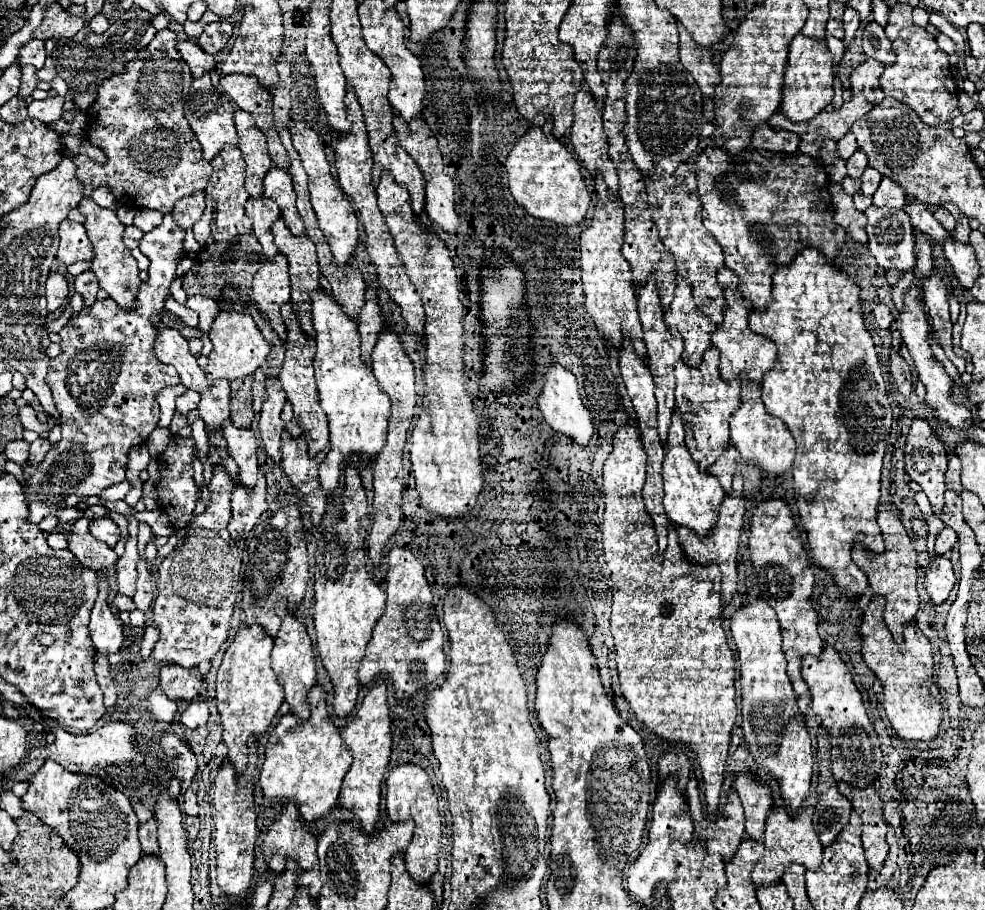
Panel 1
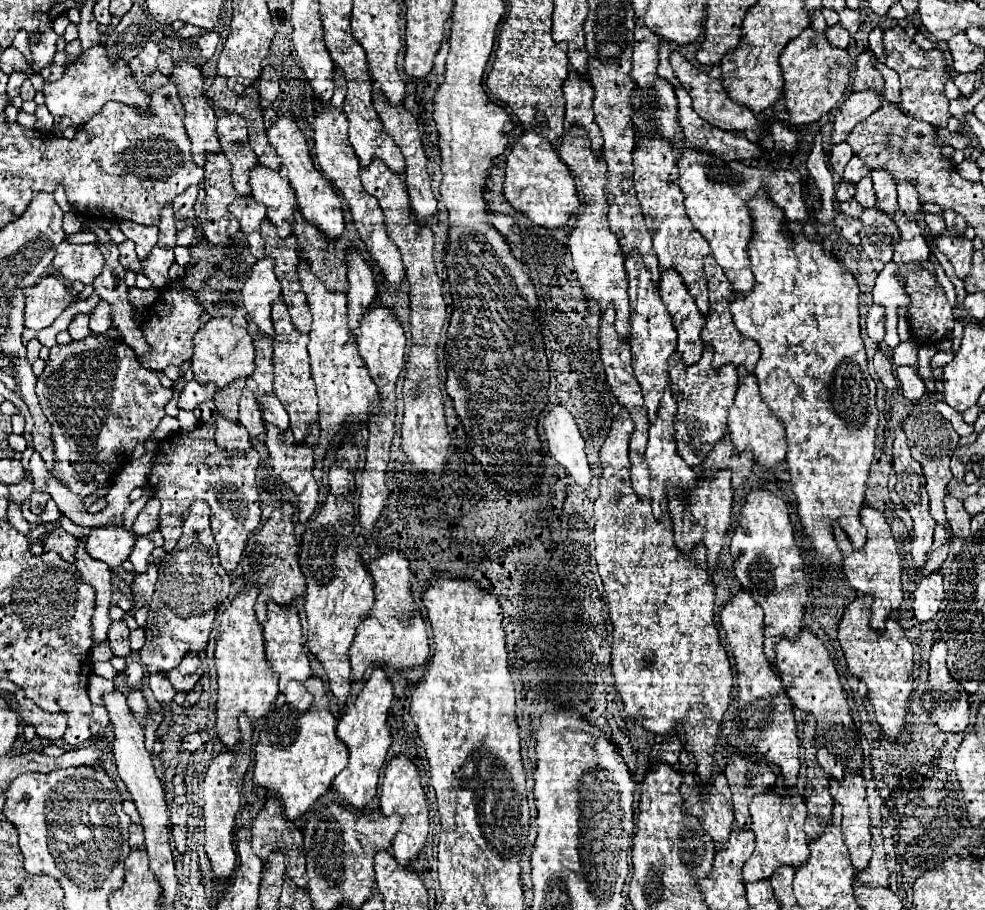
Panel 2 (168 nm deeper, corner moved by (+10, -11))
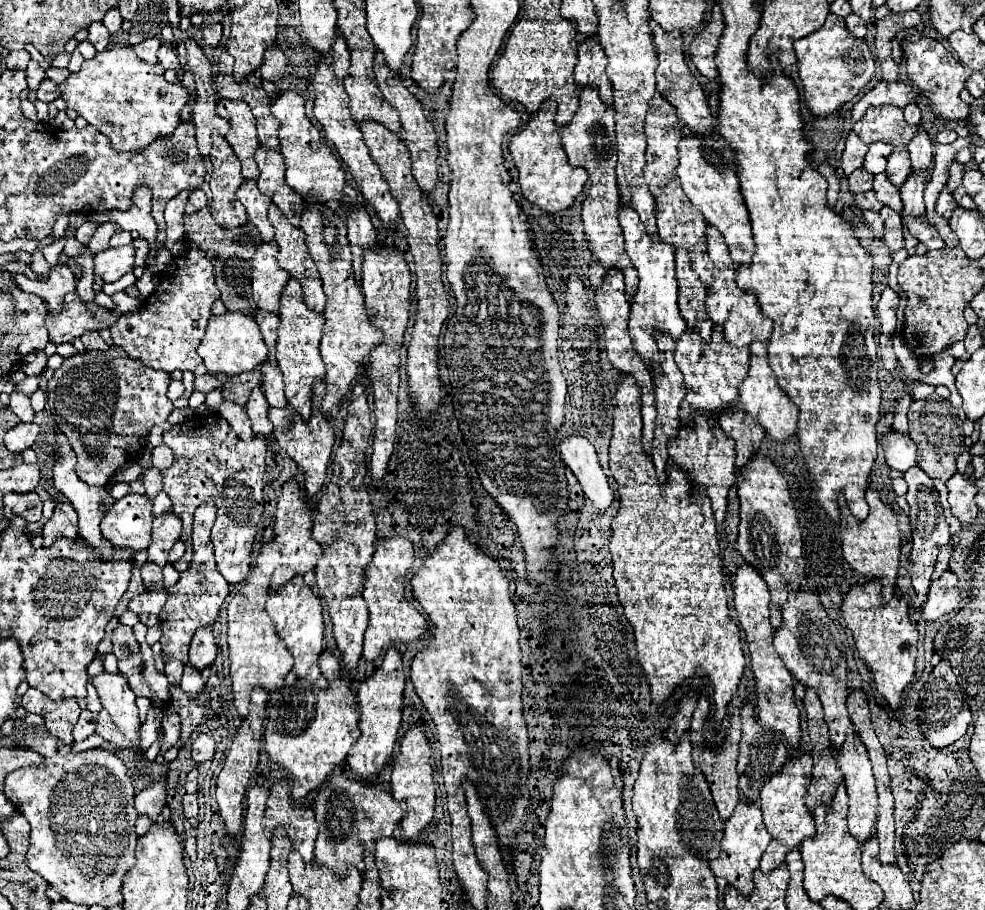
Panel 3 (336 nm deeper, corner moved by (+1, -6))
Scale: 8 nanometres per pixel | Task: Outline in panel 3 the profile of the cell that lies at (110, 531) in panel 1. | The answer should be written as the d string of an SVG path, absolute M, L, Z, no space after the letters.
M129 493L115 501L113 509L103 517L101 531L115 547L121 549L147 549L151 543L153 501L147 495Z

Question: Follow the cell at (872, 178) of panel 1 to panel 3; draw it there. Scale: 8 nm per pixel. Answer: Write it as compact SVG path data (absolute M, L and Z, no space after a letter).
M885 173L875 175L873 191L877 193L877 199L879 199L883 205L895 209L897 213L903 211L903 203L901 203L901 197L899 197L899 189L889 181L889 177L887 177Z

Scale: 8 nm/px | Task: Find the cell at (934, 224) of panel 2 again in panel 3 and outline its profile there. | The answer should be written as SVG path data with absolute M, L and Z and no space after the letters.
M943 187L943 191L939 193L939 199L935 203L935 213L941 215L941 217L945 217L945 219L949 219L955 207L957 207L957 203L953 199L953 191L949 187Z

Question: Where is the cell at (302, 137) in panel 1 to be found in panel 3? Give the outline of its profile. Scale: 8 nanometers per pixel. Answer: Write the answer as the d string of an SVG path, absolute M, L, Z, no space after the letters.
M285 91L271 103L271 113L281 121L279 145L287 165L287 185L309 201L315 199L325 203L329 199L341 199L345 187L345 173L333 149L327 145L323 133L307 119L303 97L295 91Z

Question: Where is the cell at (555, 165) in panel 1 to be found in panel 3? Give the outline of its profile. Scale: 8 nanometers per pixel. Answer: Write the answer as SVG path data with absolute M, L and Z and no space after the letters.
M545 101L539 113L531 115L531 123L527 123L519 133L515 133L509 141L509 153L519 171L519 185L523 197L531 203L539 205L547 213L557 213L571 207L573 199L583 191L587 181L587 171L581 167L571 167L567 163L567 155L561 145L559 131L555 127L555 101Z

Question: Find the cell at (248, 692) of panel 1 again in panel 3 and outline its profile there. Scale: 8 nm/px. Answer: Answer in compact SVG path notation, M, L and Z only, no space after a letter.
M265 541L261 545L259 557L251 565L245 585L241 585L241 589L231 597L231 603L227 605L231 681L233 681L233 693L235 693L235 707L241 717L247 717L247 705L249 705L249 695L253 687L275 691L283 685L287 673L293 667L293 655L283 643L283 639L277 635L273 621L269 619L265 611L265 601L267 601L267 593L271 587L271 575L277 563L277 555L279 555L277 543Z

